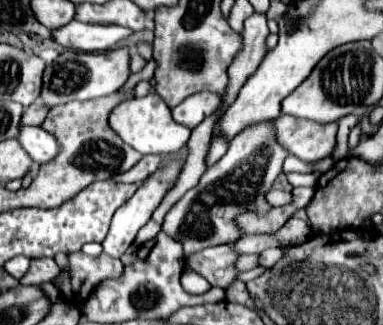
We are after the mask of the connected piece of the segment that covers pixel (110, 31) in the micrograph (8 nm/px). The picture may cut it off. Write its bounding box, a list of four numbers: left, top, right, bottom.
[53,22,131,52]

